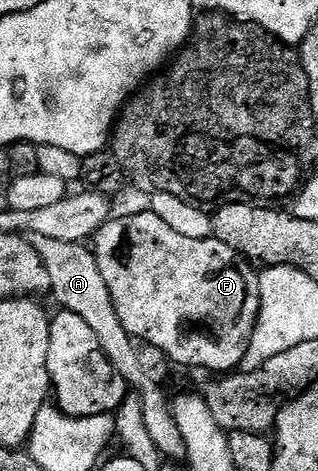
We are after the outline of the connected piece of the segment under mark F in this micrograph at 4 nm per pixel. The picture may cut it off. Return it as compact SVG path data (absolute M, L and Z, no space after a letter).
M150 210L136 212L133 216L120 216L110 218L97 230L94 237L94 251L98 270L102 270L102 278L106 281L106 286L110 290L110 298L114 298L114 306L118 310L118 318L122 318L122 326L132 335L132 339L137 342L153 344L166 354L173 365L184 368L205 368L208 374L228 374L239 369L244 363L244 355L250 346L250 338L256 329L256 319L260 313L260 278L257 269L253 267L244 257L239 256L226 242L215 238L199 240L198 238L186 238L183 234L178 234L175 230L170 230L158 214Z

